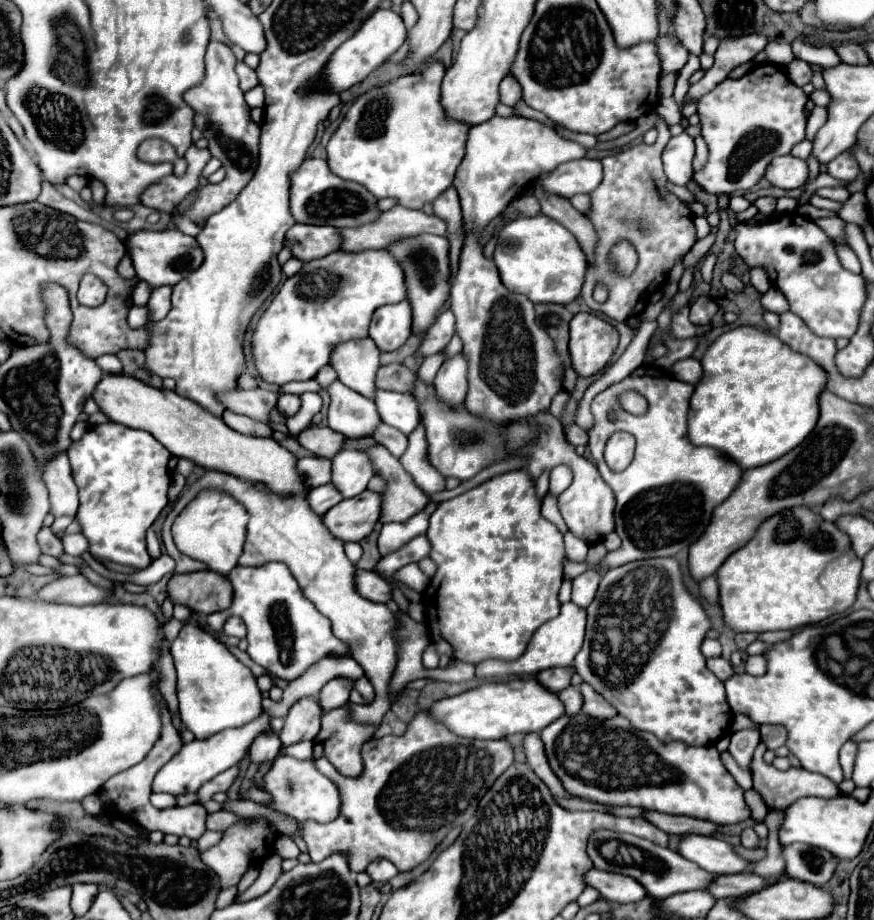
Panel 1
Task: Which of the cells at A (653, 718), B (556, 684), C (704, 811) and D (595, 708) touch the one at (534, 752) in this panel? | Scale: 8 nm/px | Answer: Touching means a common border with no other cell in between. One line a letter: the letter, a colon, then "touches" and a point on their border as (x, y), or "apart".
A: apart
B: apart
C: touches (553, 770)
D: apart

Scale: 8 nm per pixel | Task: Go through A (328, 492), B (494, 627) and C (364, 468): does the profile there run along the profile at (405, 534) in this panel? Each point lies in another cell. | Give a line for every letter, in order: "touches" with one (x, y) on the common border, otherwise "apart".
A: apart
B: touches (429, 519)
C: apart

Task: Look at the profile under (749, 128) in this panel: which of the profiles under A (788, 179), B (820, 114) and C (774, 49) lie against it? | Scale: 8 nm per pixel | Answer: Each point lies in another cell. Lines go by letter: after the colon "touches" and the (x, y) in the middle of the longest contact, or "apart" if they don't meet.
A: touches (773, 158)
B: touches (805, 128)
C: touches (775, 64)

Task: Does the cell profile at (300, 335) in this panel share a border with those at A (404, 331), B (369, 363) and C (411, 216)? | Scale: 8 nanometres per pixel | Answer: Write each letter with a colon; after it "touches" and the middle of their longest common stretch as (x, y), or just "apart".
A: touches (380, 307)
B: touches (344, 341)
C: touches (362, 250)

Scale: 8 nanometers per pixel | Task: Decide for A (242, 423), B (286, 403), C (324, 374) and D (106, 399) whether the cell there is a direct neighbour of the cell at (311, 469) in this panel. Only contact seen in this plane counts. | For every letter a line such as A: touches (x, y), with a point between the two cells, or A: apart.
A: apart
B: apart
C: apart
D: touches (300, 476)

